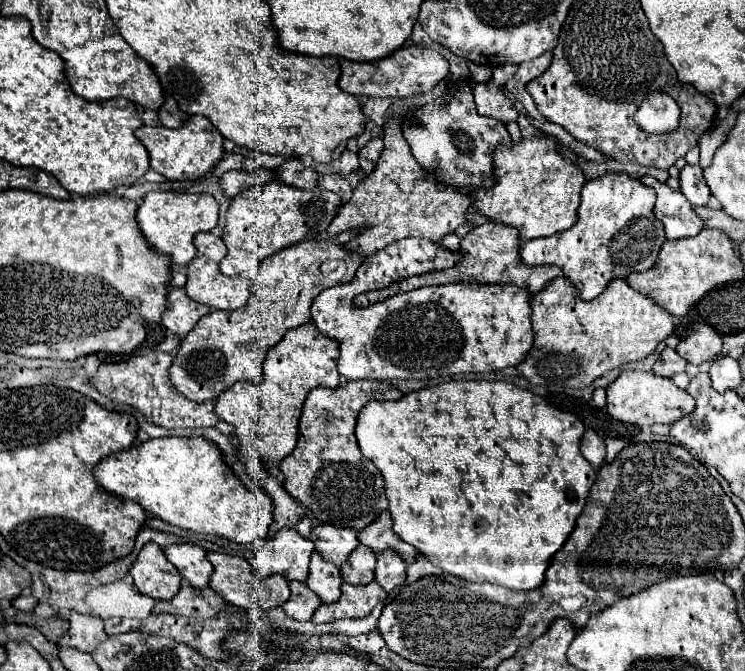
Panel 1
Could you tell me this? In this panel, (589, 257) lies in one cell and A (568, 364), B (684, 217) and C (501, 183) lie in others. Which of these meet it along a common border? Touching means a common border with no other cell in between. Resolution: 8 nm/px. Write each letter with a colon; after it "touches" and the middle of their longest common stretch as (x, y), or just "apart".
A: touches (595, 296)
B: touches (654, 205)
C: touches (563, 230)

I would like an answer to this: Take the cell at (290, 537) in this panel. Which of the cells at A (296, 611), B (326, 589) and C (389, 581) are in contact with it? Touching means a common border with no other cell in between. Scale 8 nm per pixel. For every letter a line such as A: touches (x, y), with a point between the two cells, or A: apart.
A: touches (297, 580)
B: touches (308, 565)
C: apart

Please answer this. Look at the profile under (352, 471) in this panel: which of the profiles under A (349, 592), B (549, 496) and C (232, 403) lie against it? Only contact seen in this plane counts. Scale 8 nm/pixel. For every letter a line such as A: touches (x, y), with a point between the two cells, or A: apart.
A: apart
B: touches (362, 451)
C: touches (299, 418)

